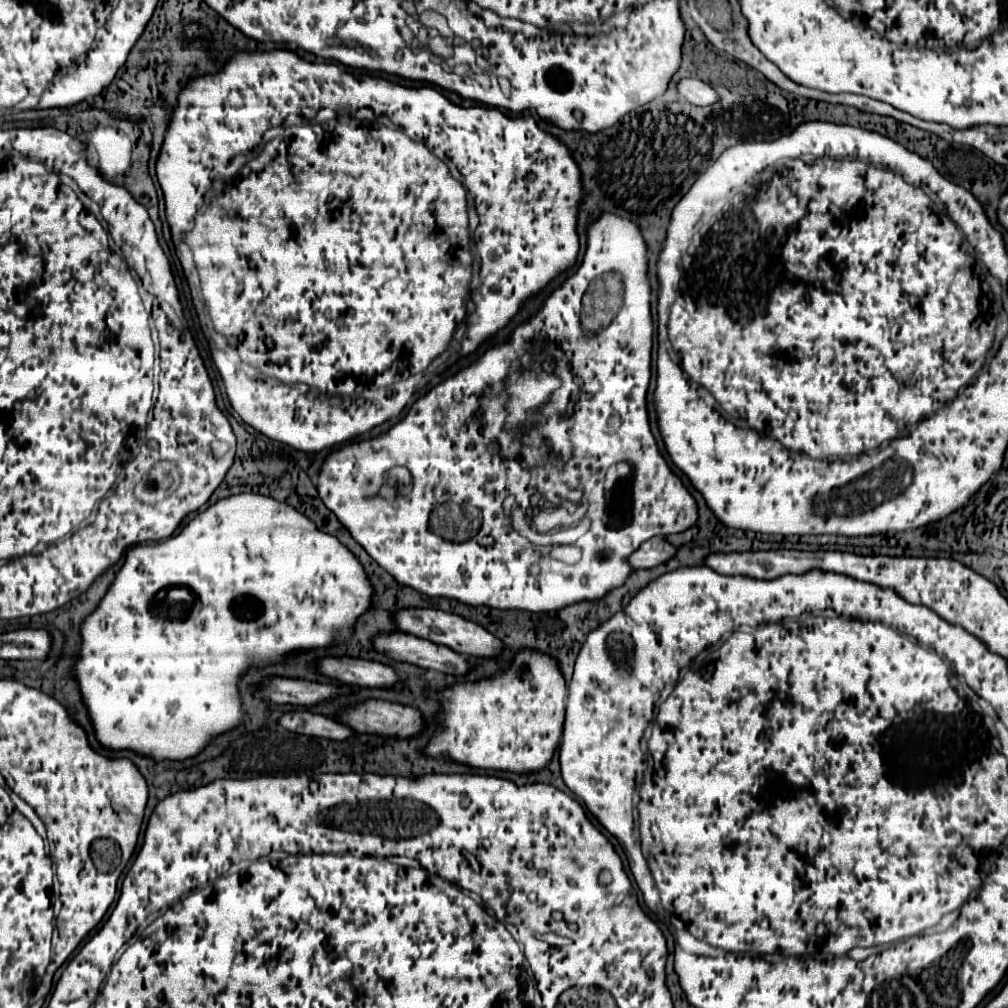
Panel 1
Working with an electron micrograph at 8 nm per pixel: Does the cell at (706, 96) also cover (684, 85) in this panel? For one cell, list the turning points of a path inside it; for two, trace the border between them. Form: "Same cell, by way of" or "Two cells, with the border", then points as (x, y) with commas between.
Same cell, by way of (695, 90)

